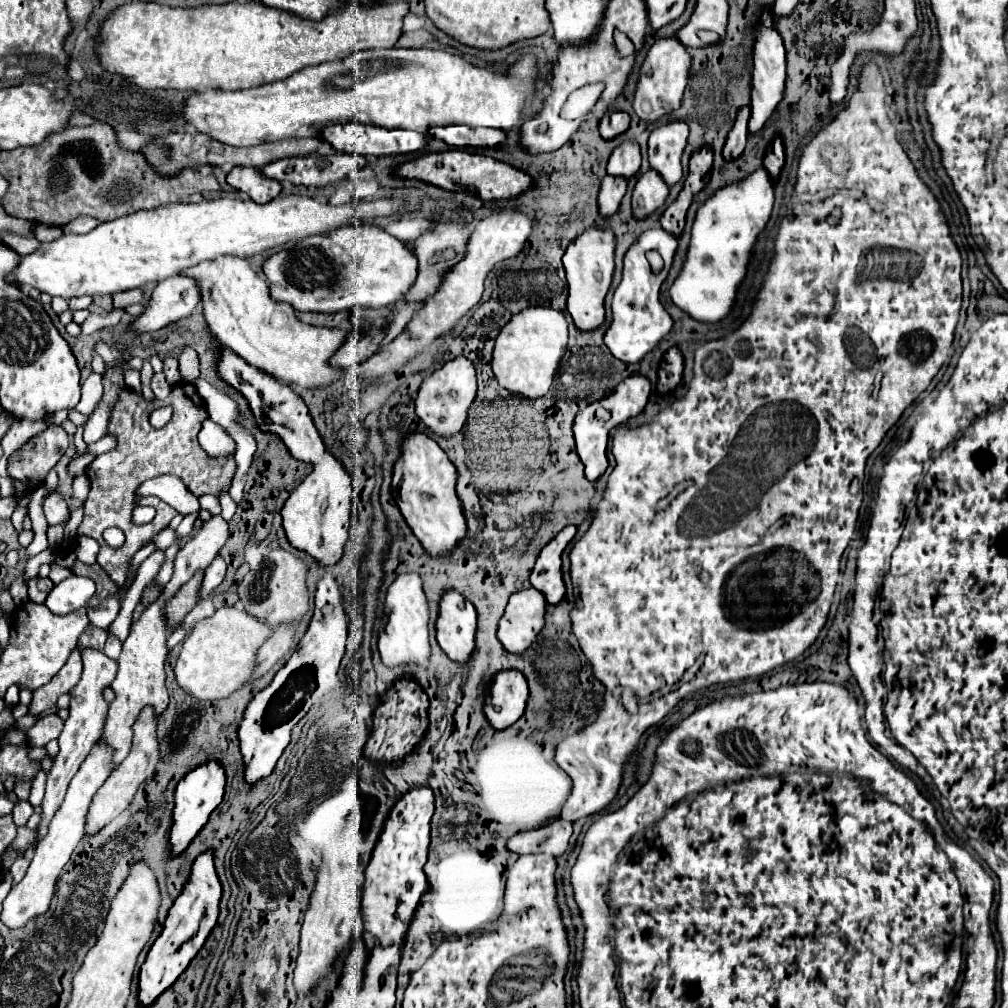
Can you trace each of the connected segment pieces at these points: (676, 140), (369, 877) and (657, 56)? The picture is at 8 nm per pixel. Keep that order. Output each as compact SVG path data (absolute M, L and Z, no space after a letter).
M672 122L656 128L648 140L650 168L656 170L668 186L682 180L682 154L688 142L688 126Z
M412 788L392 808L384 832L372 852L366 868L362 890L362 918L364 918L364 944L368 954L376 944L404 946L406 932L414 920L420 898L428 892L430 884L424 874L424 864L430 850L430 818L434 814L434 796L430 788Z
M678 38L656 40L654 46L648 50L646 62L640 68L640 82L634 96L634 112L644 122L656 122L662 116L668 116L672 110L678 110L690 80L690 66L692 66L692 56Z

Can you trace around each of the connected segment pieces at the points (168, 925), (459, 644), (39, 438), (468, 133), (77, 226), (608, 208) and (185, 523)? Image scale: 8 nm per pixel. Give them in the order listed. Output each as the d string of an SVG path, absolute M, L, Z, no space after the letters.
M214 850L202 852L192 868L192 874L182 890L182 894L172 904L168 918L164 922L164 930L158 940L152 944L146 962L140 968L140 994L138 1000L142 1006L154 1002L166 988L170 988L176 978L188 968L192 958L200 952L204 942L208 940L210 932L218 920L218 904L222 898L222 886L214 866Z
M446 592L440 600L436 640L456 664L466 664L476 650L476 610L458 592Z
M50 426L44 432L30 438L24 448L14 454L14 460L8 466L8 472L22 480L28 490L36 490L44 484L44 478L54 468L54 464L62 458L70 444L70 436L62 426Z
M444 126L430 128L428 134L444 140L456 148L496 148L506 140L506 134L494 128L468 128L468 126Z
M86 216L86 218L76 218L76 220L68 222L68 226L64 226L62 230L64 230L64 234L86 234L86 232L94 230L98 224L100 224L98 220Z
M606 176L602 180L602 188L600 188L600 194L598 194L598 212L600 212L600 216L610 218L612 214L616 214L624 194L626 194L626 180L616 178L616 176Z
M194 512L194 514L188 514L188 516L182 520L182 524L176 528L176 532L178 532L178 540L180 540L182 536L188 536L188 534L192 532L192 526L194 526L196 518L198 518L198 512Z

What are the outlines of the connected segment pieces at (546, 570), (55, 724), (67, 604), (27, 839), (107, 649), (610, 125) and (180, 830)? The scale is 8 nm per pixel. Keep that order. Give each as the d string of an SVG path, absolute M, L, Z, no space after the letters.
M566 526L554 540L550 540L532 570L530 584L544 594L548 604L558 604L564 598L564 580L562 580L562 552L576 534L576 526Z
M46 714L38 720L34 728L28 730L28 742L32 746L46 746L50 740L56 740L62 732L64 720L58 714Z
M72 574L70 578L62 580L60 584L56 584L52 588L52 592L48 594L44 604L48 606L48 610L52 614L66 616L66 614L76 612L78 608L86 606L88 600L94 596L94 592L96 592L94 580Z
M22 826L22 828L18 828L18 834L16 834L16 838L14 838L14 846L20 850L20 852L24 852L32 842L34 842L34 838L36 838L36 830L28 830L26 826Z
M108 632L108 642L104 646L104 654L110 658L118 658L122 652L122 640L118 640L112 632Z
M612 112L600 120L600 136L604 140L612 140L624 134L630 128L630 114L626 112Z
M208 760L200 766L196 766L194 770L190 770L176 788L176 806L174 806L174 828L168 832L170 836L170 844L172 844L172 854L180 854L190 842L192 838L202 830L202 826L208 822L208 816L212 814L212 810L222 802L224 796L224 768L220 762L216 760Z

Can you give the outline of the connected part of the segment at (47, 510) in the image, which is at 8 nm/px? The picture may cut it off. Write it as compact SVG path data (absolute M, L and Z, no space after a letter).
M52 492L46 500L44 500L44 514L50 526L56 524L68 524L70 520L70 510L66 506L64 496L60 496L58 492Z

